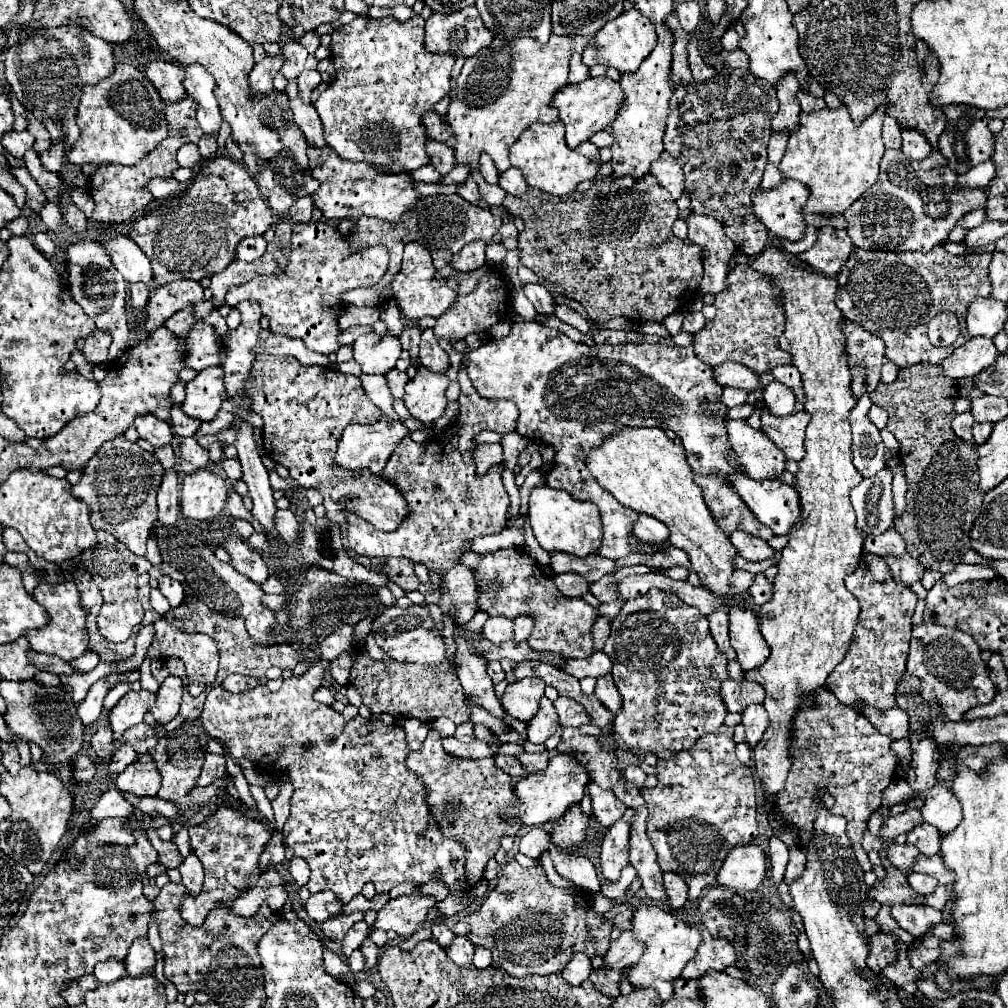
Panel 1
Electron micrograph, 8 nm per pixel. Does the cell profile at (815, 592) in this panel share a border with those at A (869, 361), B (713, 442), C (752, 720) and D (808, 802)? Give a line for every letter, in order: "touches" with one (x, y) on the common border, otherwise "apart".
A: touches (847, 359)
B: touches (799, 509)
C: touches (768, 724)
D: touches (790, 751)

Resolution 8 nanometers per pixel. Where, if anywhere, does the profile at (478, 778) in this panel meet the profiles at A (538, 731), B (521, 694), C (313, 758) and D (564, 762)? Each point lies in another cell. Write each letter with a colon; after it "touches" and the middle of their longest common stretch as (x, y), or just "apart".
A: apart
B: apart
C: touches (429, 806)
D: touches (509, 806)

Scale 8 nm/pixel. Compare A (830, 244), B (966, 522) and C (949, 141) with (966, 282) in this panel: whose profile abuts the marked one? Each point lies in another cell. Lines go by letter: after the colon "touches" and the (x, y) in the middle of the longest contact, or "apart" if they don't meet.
A: touches (846, 261)
B: touches (920, 362)
C: apart

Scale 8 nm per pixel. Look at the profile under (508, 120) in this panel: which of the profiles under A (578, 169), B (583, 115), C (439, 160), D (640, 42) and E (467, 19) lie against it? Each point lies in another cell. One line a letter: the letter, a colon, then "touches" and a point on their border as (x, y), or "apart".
A: touches (523, 132)
B: touches (553, 98)
C: touches (454, 154)
D: touches (588, 45)
E: touches (481, 48)

